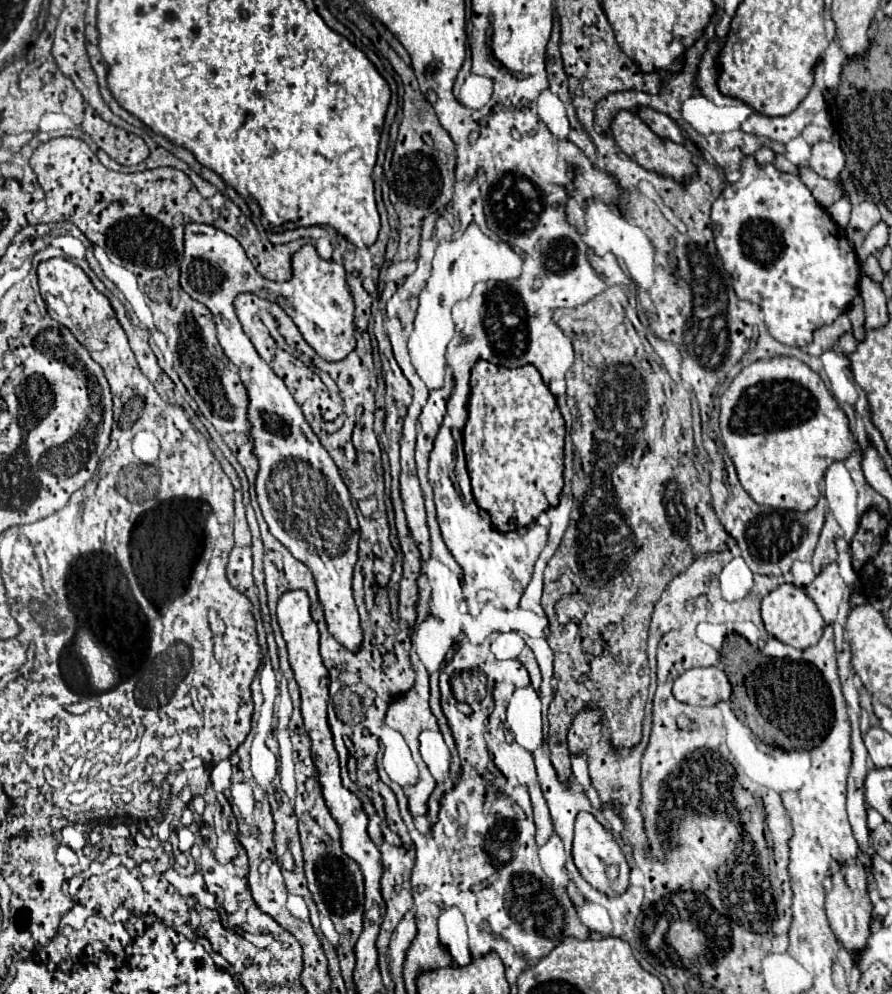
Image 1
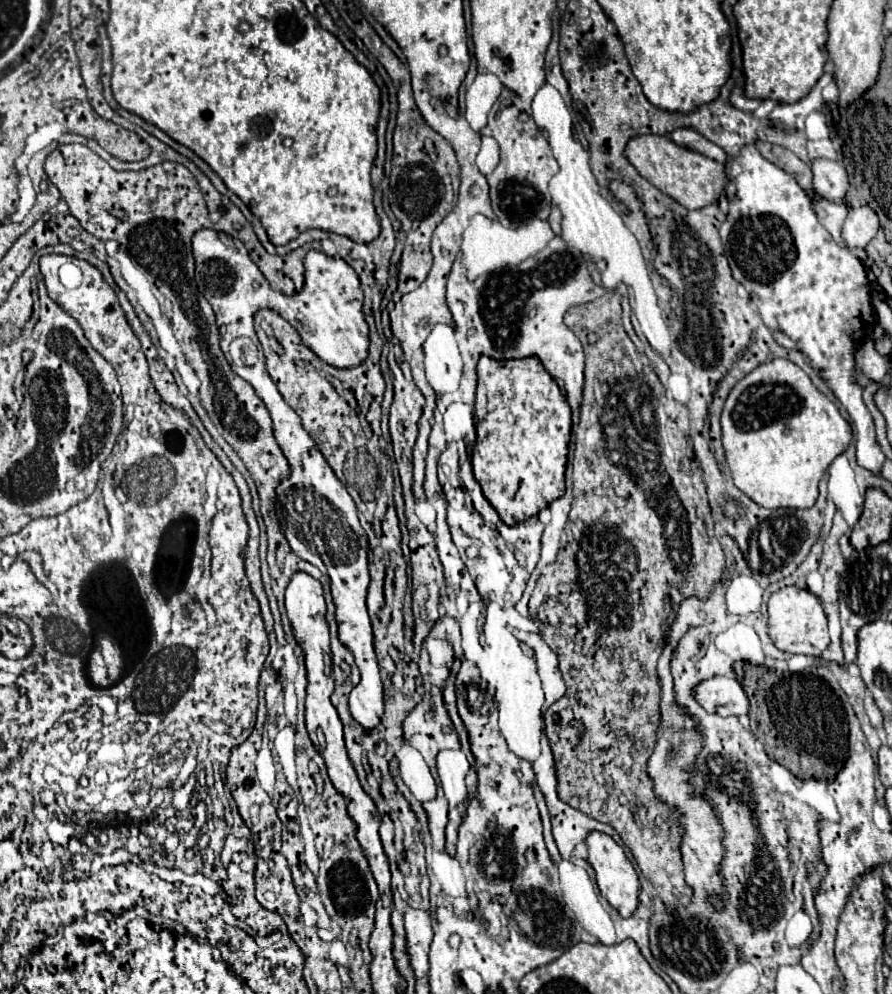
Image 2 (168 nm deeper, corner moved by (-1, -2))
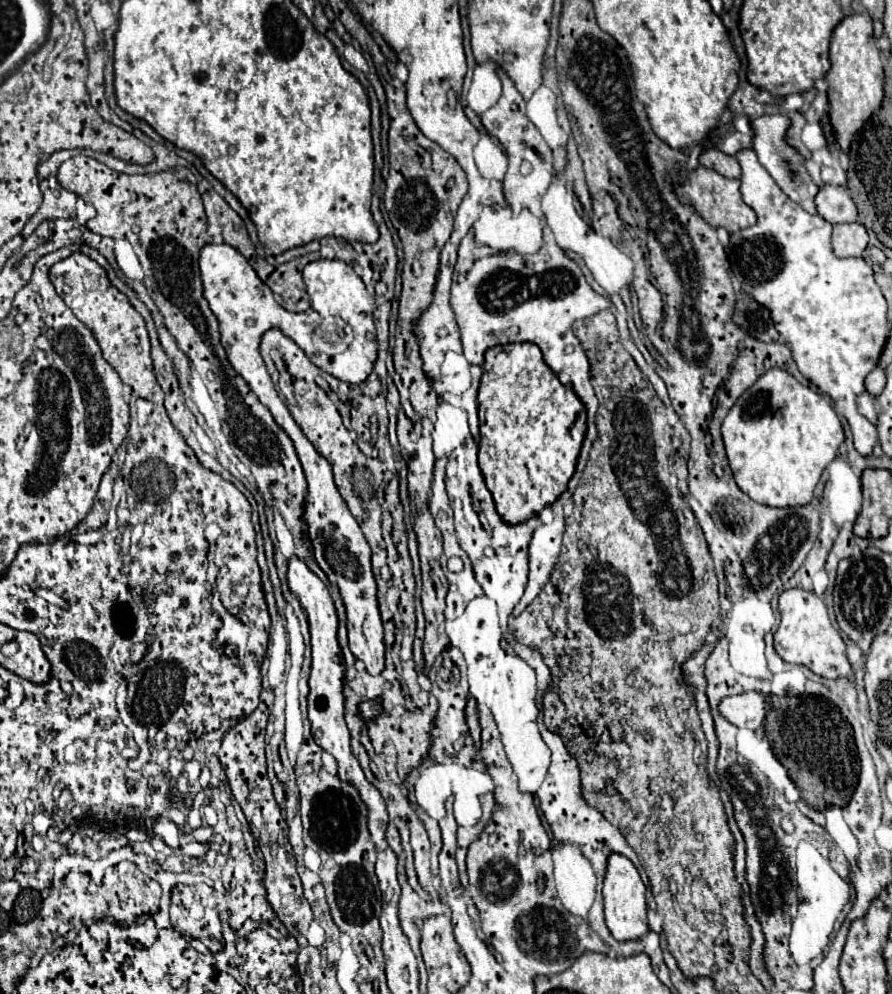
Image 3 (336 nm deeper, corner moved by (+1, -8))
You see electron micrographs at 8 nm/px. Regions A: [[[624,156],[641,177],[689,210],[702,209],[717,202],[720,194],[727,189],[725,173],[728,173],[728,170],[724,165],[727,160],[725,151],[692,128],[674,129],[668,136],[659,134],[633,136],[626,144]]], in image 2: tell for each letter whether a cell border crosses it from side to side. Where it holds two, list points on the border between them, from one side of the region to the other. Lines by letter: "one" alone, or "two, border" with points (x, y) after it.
A: two, border (667, 136), (681, 146), (700, 152), (723, 164)

